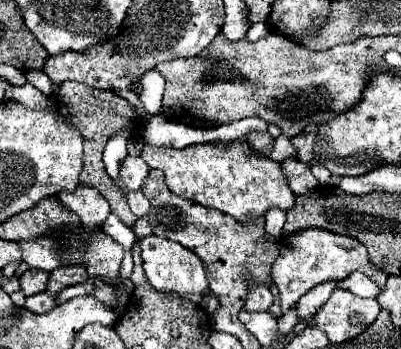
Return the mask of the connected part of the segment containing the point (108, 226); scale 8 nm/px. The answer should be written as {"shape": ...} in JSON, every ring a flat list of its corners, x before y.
{"shape":[[110,215,110,217,104,221,102,230,115,241,118,241,118,243,122,243,124,247,130,247,136,239,136,236,132,233,131,227,126,227,116,215]]}

